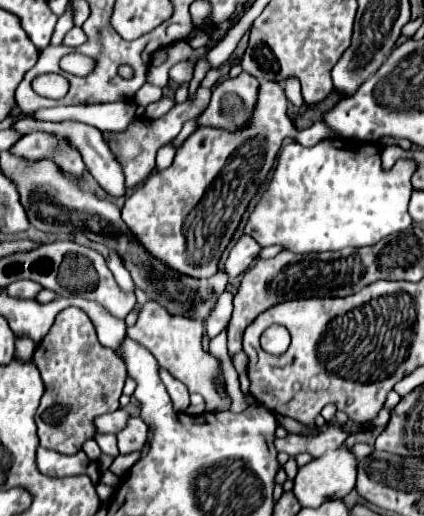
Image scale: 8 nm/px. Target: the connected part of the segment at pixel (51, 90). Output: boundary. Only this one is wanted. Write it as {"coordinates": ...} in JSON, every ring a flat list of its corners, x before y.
{"coordinates":[[40,75,32,81,32,89,38,95,50,99,62,99,68,93,68,87,68,81,64,81,64,77,60,75]]}

